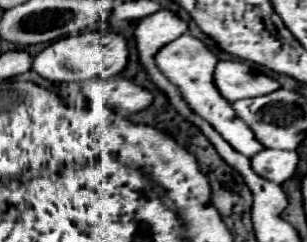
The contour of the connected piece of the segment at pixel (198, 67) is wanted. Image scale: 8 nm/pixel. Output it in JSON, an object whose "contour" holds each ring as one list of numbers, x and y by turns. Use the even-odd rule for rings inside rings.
{"contour":[[182,36,182,38,170,42,168,46,164,46,156,54,156,62,158,62,158,68,180,88,184,100,192,106,192,110,196,110,200,116,204,116,204,120,208,120,224,136,224,140,232,148,236,148,244,156,252,158,254,154,264,150,264,146,256,140,256,136,248,128,248,124,236,118,232,102,226,100,220,94,220,90,216,88,216,84,214,84,214,70,216,70,218,58,214,54,214,50,216,50,214,42,206,42,206,40,200,40,200,38,194,38,194,36]]}

